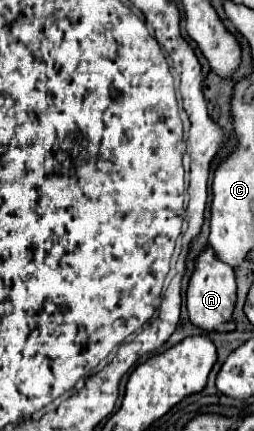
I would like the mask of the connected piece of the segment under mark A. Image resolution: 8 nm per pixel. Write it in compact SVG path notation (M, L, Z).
M208 247L196 261L196 271L190 279L188 293L186 293L186 307L192 325L204 329L204 331L216 331L216 333L228 333L236 329L236 323L232 319L236 303L236 281L234 281L234 269L226 263L218 261L214 251Z

